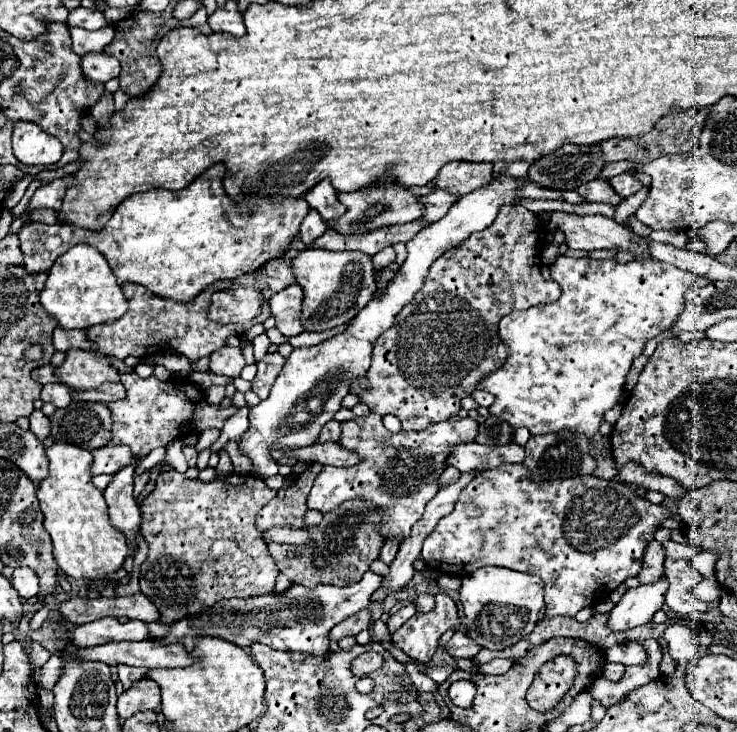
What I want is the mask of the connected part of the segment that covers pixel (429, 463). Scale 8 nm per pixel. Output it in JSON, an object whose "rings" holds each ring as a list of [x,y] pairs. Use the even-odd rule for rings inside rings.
{"rings":[[[369,414],[353,418],[341,424],[343,436],[339,444],[347,450],[353,450],[361,456],[359,466],[351,468],[333,468],[323,466],[323,472],[317,476],[313,490],[309,494],[307,506],[311,510],[329,512],[345,500],[361,498],[383,510],[383,522],[377,526],[385,540],[399,538],[405,540],[411,532],[411,526],[421,518],[423,506],[437,494],[439,476],[445,470],[445,460],[451,446],[457,442],[471,442],[477,436],[477,422],[467,418],[445,420],[431,424],[421,432],[389,432],[383,426],[379,414]]]}

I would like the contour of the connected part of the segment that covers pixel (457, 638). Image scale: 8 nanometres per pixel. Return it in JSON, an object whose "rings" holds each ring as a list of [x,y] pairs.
{"rings":[[[455,632],[447,644],[447,652],[453,658],[473,658],[473,656],[477,656],[479,650],[481,648],[477,646],[477,642],[465,632]]]}

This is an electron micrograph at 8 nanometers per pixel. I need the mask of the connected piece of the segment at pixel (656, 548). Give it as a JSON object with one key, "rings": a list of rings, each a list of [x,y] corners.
{"rings":[[[653,540],[647,550],[645,550],[645,558],[643,558],[643,568],[639,572],[639,582],[641,584],[651,584],[659,578],[663,578],[663,560],[665,560],[665,550],[663,544]]]}

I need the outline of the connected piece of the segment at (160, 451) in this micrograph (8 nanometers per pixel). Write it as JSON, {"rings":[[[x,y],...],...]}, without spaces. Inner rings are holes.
{"rings":[[[155,448],[155,450],[151,450],[151,452],[135,466],[135,478],[139,478],[141,474],[149,472],[149,470],[151,470],[155,464],[159,464],[163,458],[165,458],[165,448]]]}

